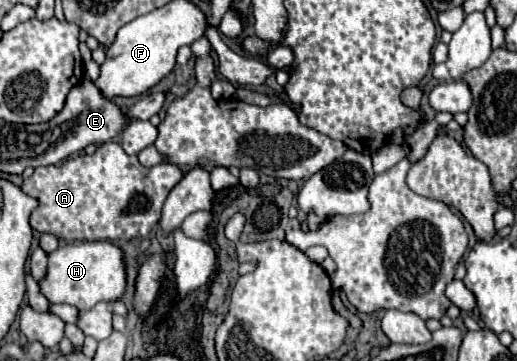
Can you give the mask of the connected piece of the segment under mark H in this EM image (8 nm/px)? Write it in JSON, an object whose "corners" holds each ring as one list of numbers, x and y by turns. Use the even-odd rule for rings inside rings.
{"corners":[[108,240,74,242,60,246,48,256,48,272,46,278,40,282,40,288,50,302,66,302,76,306,78,310,90,310,102,300,122,300,126,292,124,252]]}

